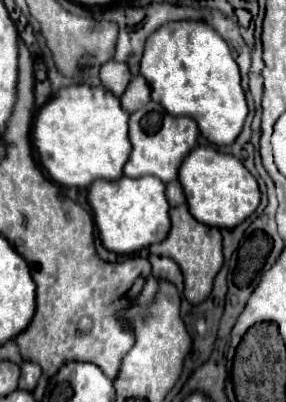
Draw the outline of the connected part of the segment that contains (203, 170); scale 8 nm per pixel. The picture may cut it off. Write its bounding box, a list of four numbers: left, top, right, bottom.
[180,146,260,228]

